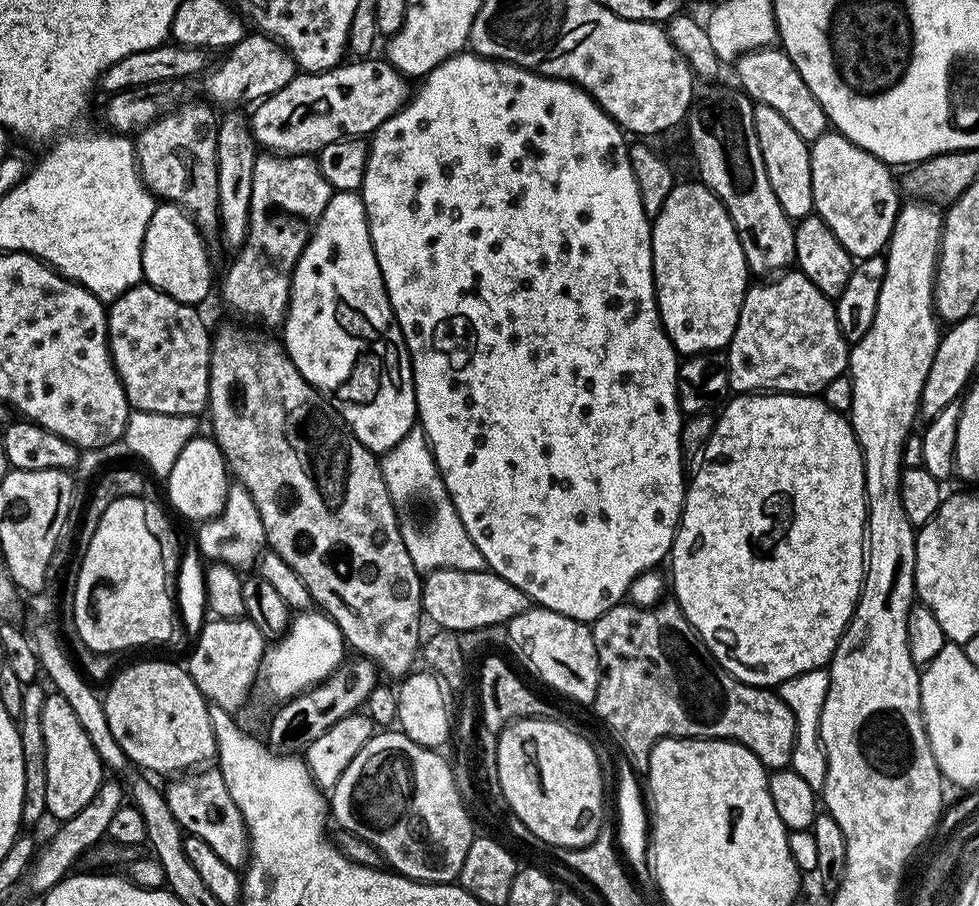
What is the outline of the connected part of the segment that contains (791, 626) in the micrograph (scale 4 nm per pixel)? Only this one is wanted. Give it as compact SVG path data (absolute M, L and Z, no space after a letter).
M764 392L763 394L736 394L723 405L719 413L714 430L710 434L708 444L699 457L700 469L696 473L691 473L686 484L684 493L684 513L680 515L680 527L676 530L676 538L672 541L672 576L670 572L670 592L674 595L675 603L680 605L684 611L684 616L694 626L694 630L702 638L702 642L710 650L712 657L723 666L723 668L736 680L741 680L743 684L752 684L756 688L775 689L787 679L796 675L806 674L807 671L823 669L831 661L832 655L836 653L838 642L848 629L848 624L852 621L852 613L856 611L856 603L860 600L860 587L864 585L864 570L866 567L866 521L868 519L868 503L864 500L864 455L858 446L858 438L852 429L852 421L843 412L836 412L823 398L813 394L810 396L797 396L794 392Z

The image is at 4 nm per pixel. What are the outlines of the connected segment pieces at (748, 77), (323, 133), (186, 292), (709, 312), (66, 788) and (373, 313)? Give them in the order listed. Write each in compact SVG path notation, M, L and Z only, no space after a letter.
M779 47L747 52L735 61L734 68L737 78L740 79L739 87L745 94L756 104L765 104L778 110L778 114L782 114L782 118L786 118L786 122L794 126L794 130L803 140L809 142L817 140L823 132L829 131L828 115L822 110L818 98L810 94L810 86L802 82L802 74L798 74L792 59Z
M356 58L349 62L341 63L339 66L332 68L328 72L304 72L298 74L286 86L282 86L282 90L278 90L273 96L268 96L266 99L259 101L255 105L256 113L251 113L250 123L252 125L252 137L256 139L257 145L261 149L267 150L272 154L279 154L281 156L306 156L309 154L319 154L326 146L330 146L330 142L338 142L339 140L347 140L349 138L368 138L375 132L378 126L382 126L382 122L386 122L394 114L398 114L404 105L410 99L410 90L408 92L408 84L410 84L409 77L400 73L396 67L388 63L387 59L380 58Z
M157 203L142 242L142 270L146 283L178 302L200 306L214 292L212 260L208 257L204 236L205 233L180 205Z
M678 182L670 190L670 198L666 198L666 206L662 206L662 210L652 220L652 277L656 283L656 305L660 311L660 321L670 338L670 342L675 346L681 357L701 356L703 352L719 352L727 349L728 343L734 338L734 330L738 326L738 314L742 310L744 293L750 287L750 273L746 262L746 254L742 250L742 242L734 230L734 222L726 210L726 206L705 184Z
M55 690L44 697L42 732L46 742L47 815L53 816L56 822L63 822L74 818L99 794L100 785L106 779L106 769L94 746L90 746L90 738L86 738L86 730L82 730L82 722L78 722L70 702Z
M336 192L333 194L326 206L326 210L320 216L320 221L313 228L312 237L309 238L307 246L302 250L302 254L292 271L288 315L284 317L282 331L284 331L282 347L294 362L296 369L302 374L302 378L306 378L306 382L310 382L310 386L314 386L322 393L324 399L328 401L328 405L348 423L348 429L358 438L358 442L362 442L362 446L366 446L371 452L383 454L404 441L406 434L412 431L418 420L416 414L416 387L412 381L412 359L408 357L408 348L404 344L404 335L398 326L396 316L392 313L392 307L388 301L388 292L384 289L384 279L372 249L372 239L368 229L368 215L364 209L363 199L356 192Z

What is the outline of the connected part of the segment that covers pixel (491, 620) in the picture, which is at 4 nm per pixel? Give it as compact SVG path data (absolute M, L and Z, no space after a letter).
M437 568L423 577L420 602L423 615L427 619L429 616L437 629L457 634L476 629L490 630L495 624L507 625L530 606L525 592L494 571L459 572L453 568Z

